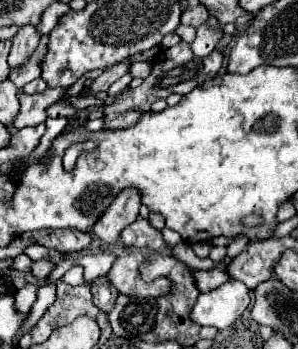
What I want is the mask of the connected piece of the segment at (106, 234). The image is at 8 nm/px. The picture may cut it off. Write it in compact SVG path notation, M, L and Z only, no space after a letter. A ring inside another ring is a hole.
M130 189L122 191L122 195L114 199L114 205L110 205L102 215L102 219L98 219L98 223L92 227L92 233L100 237L104 243L112 245L114 241L120 239L122 229L136 221L138 209L140 209L138 191L130 191Z

